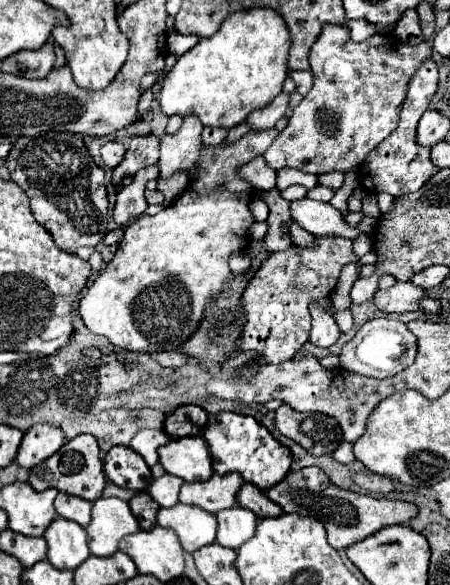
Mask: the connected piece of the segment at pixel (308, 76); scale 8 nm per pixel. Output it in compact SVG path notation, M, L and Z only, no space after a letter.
M290 71L290 77L296 83L296 91L300 95L308 95L308 91L312 89L312 73L310 71Z

